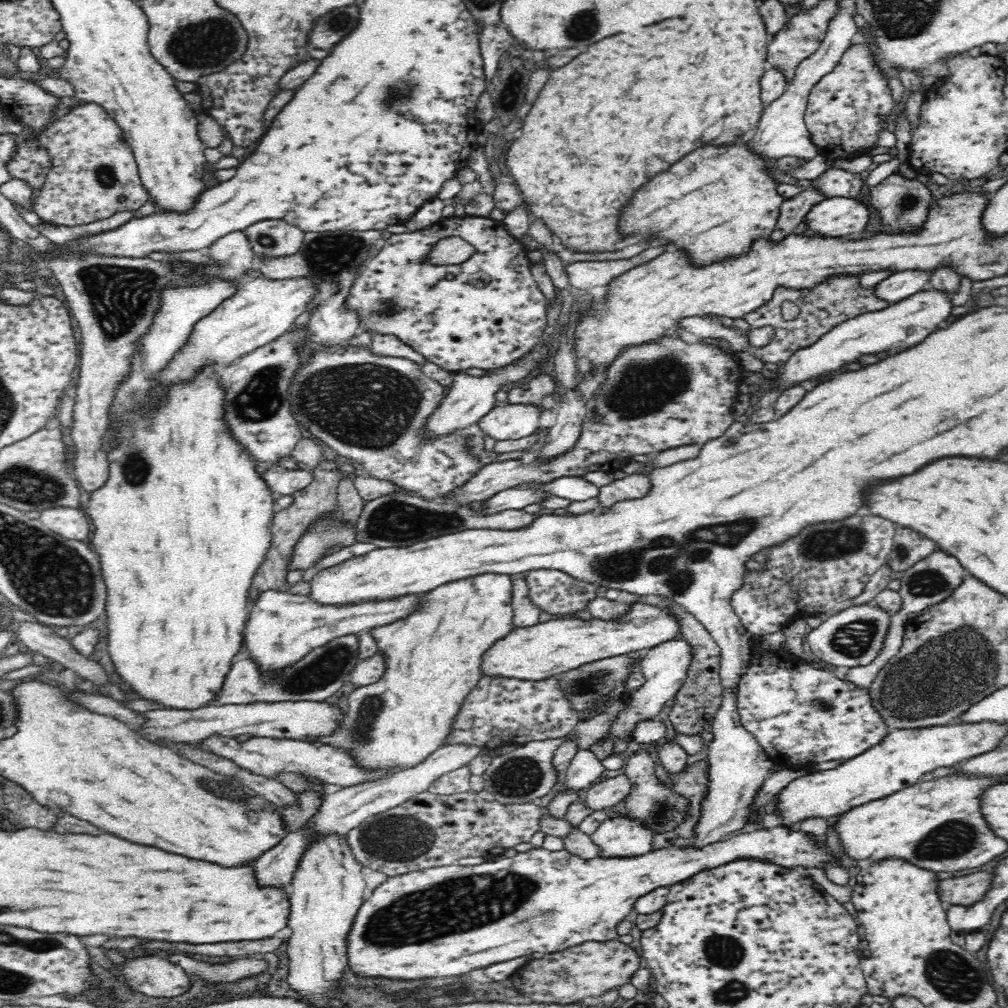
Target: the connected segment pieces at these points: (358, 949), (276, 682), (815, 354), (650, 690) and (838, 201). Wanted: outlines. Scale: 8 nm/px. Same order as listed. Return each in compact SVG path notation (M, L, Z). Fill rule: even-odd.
M773 821L766 827L743 830L700 848L694 844L666 846L651 849L642 856L598 856L585 860L566 849L552 852L540 847L518 853L512 858L491 859L478 867L452 864L406 872L378 884L362 902L345 938L348 972L356 978L388 982L410 982L422 978L438 980L444 974L467 975L472 970L482 970L491 964L528 956L532 952L552 954L590 941L608 943L619 937L618 924L626 920L642 896L658 888L669 889L674 884L684 883L706 870L726 866L736 860L766 861L790 870L818 868L826 871L831 867L854 868L865 864L848 858L846 849L836 856L826 840L818 842L812 834L797 826Z
M342 636L332 643L314 648L300 662L285 671L278 672L273 679L265 680L259 674L259 668L248 658L231 664L220 690L210 704L226 706L226 704L243 705L248 703L312 701L320 702L332 696L340 687L348 682L348 677L358 664L358 636Z
M922 290L905 298L902 302L888 304L882 310L866 312L837 324L818 342L798 349L784 366L779 366L778 389L782 391L792 384L820 378L840 371L846 364L858 362L858 357L889 350L890 354L922 342L928 334L944 323L953 308L951 296L937 290Z
M679 639L666 642L656 648L648 649L648 651L650 654L640 664L640 670L644 673L646 682L636 688L625 687L624 694L620 698L622 708L618 710L607 728L608 738L612 738L614 744L620 744L620 741L624 742L625 740L634 742L634 728L640 722L654 720L666 708L666 705L672 702L682 683L686 680L691 657L686 640Z
M833 196L815 204L806 214L808 232L824 236L862 235L870 210L856 197Z

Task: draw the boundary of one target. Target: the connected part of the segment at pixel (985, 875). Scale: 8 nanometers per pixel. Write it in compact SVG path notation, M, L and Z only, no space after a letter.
M976 872L962 877L944 879L938 886L941 899L949 905L974 905L992 890L994 872Z

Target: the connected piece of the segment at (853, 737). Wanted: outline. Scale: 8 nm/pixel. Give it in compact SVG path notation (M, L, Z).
M761 635L754 636L755 646L752 648L751 657L748 661L748 665L744 673L741 674L738 680L738 694L736 698L736 709L738 710L739 720L741 721L741 726L747 731L750 731L755 739L762 745L762 748L766 750L768 756L773 760L773 764L781 767L802 767L810 768L819 762L837 760L845 761L854 756L862 754L867 748L878 744L887 734L887 726L884 724L880 715L872 708L869 701L869 696L867 695L867 690L860 690L856 688L853 684L850 684L846 678L844 678L841 672L838 672L832 668L827 668L823 666L818 666L815 664L808 663L807 661L800 660L793 655L789 649L786 647L780 648L779 650L762 650L762 642L757 643L757 639Z

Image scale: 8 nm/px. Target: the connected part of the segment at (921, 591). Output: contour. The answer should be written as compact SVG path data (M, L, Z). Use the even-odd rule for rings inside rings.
M940 550L933 552L932 555L906 570L900 578L901 588L899 593L902 597L902 610L892 620L899 622L900 626L904 626L908 613L923 611L944 602L946 598L952 596L955 589L960 587L968 576L971 576L971 573L960 564L955 556L950 556Z

